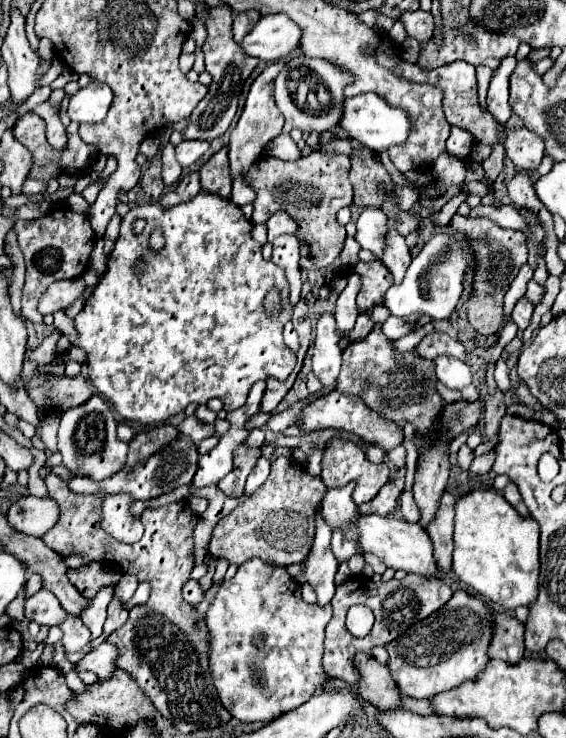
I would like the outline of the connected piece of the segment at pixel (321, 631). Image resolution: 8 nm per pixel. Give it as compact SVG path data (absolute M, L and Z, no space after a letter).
M251 558L249 562L241 564L237 574L231 578L231 580L223 580L223 584L219 586L213 602L209 604L209 610L205 612L205 624L207 624L207 630L209 630L209 648L211 648L211 656L209 656L209 670L211 670L211 678L213 678L213 684L219 692L219 698L221 698L221 704L225 706L225 710L237 718L239 722L269 722L269 718L277 718L285 712L291 712L293 708L305 704L309 700L309 692L315 692L319 686L323 686L325 682L325 670L321 666L321 658L323 658L323 640L325 640L325 626L327 622L331 620L331 604L327 606L319 606L319 604L307 604L303 602L301 598L301 584L289 576L287 568L285 566L271 566L259 558Z

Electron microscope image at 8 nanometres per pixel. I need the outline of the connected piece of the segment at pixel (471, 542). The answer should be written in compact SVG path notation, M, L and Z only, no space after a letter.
M473 490L455 500L455 534L453 534L453 572L467 586L473 588L485 600L499 604L501 608L515 610L517 606L529 606L537 598L539 578L539 526L527 516L519 516L513 506L495 490Z

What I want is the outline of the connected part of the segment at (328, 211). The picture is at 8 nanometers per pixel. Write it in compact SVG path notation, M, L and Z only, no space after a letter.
M311 152L309 156L303 156L295 162L283 162L279 158L273 156L261 156L247 172L247 184L257 192L257 198L253 202L255 212L253 212L253 222L255 224L265 224L275 212L287 212L299 226L297 230L297 240L301 245L309 246L309 254L307 257L301 257L300 266L305 270L321 270L327 268L335 262L335 258L341 254L343 250L343 242L345 242L345 226L341 226L337 222L337 212L343 206L349 206L353 202L353 190L351 184L347 180L347 172L349 172L349 156L343 154L329 154L329 152Z

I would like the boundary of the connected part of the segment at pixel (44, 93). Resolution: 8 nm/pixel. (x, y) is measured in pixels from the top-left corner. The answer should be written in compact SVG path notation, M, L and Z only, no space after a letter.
M43 86L37 89L23 104L17 106L13 112L17 112L20 116L23 116L23 114L32 111L37 105L46 101L51 92L50 86Z

